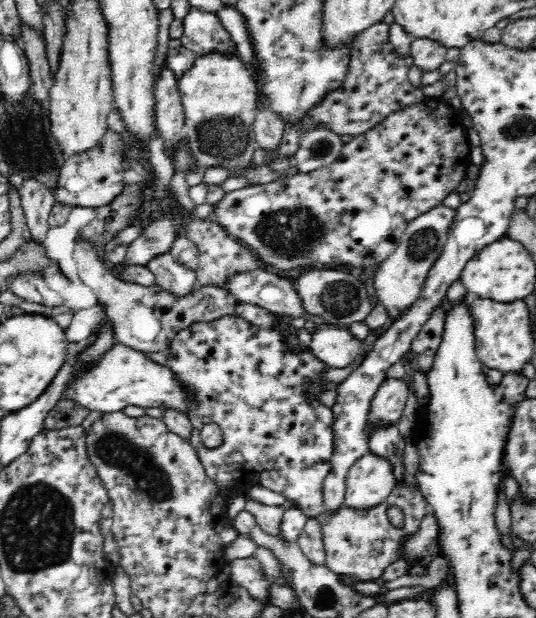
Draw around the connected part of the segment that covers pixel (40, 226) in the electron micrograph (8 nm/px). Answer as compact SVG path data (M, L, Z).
M25 178L20 190L21 206L31 238L44 242L50 224L51 209L56 203L54 190L37 178Z

